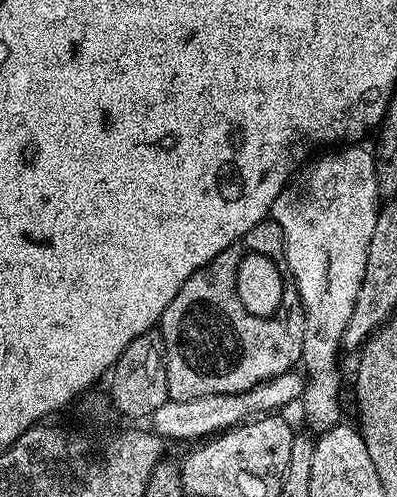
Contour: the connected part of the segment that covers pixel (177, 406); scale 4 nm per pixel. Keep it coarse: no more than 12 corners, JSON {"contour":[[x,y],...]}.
{"contour":[[296,369],[242,394],[159,404],[152,433],[196,443],[281,412],[305,392]]}

